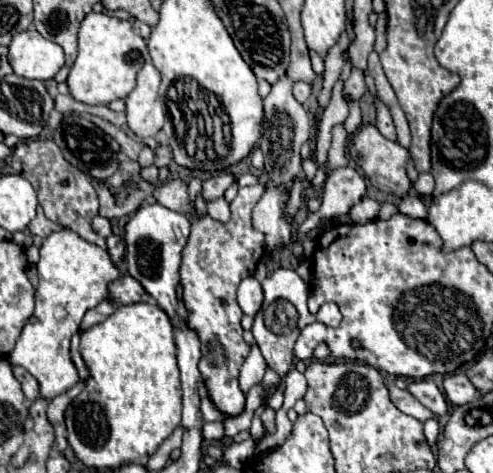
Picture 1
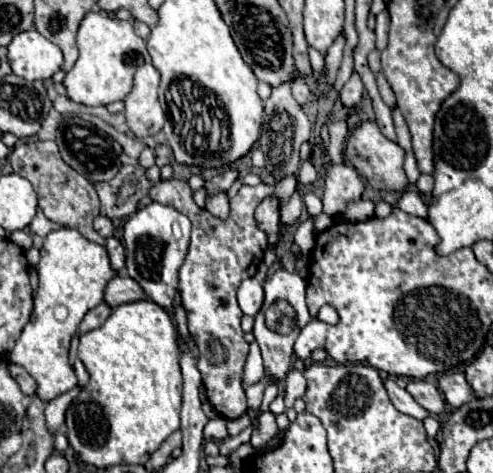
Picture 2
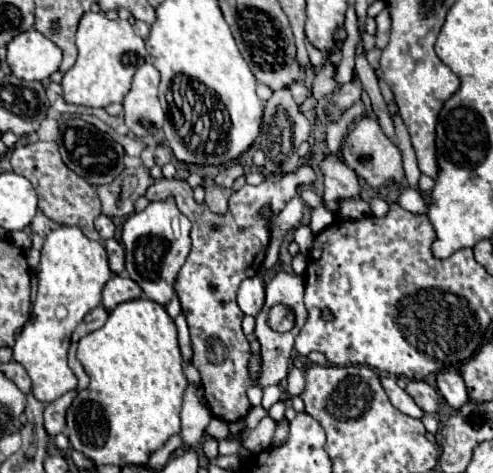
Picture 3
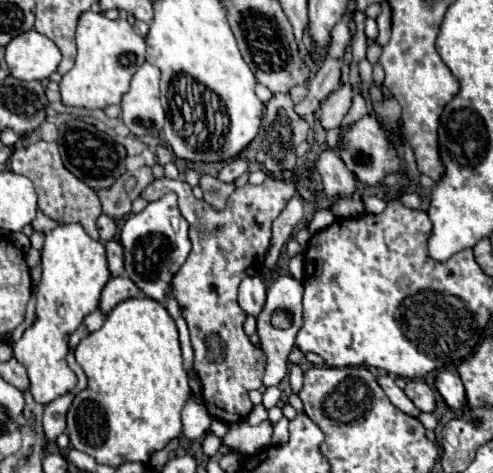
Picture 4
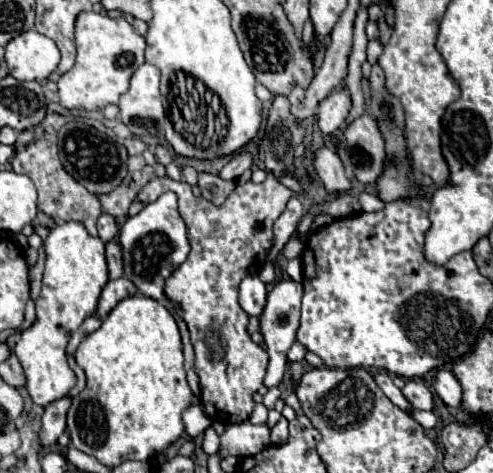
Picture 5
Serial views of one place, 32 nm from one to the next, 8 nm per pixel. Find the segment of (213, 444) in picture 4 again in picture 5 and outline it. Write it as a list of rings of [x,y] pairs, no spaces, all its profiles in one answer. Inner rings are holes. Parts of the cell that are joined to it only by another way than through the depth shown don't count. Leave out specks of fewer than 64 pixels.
[[[208,428],[204,432],[202,448],[208,455],[215,454],[216,450],[220,448],[220,438],[218,438],[218,434],[212,428]]]

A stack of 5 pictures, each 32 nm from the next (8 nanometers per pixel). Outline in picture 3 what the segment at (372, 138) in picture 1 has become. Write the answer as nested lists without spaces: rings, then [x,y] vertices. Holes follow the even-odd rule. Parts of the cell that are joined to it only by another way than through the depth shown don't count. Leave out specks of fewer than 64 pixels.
[[[362,118],[350,128],[350,134],[346,134],[344,144],[342,144],[342,160],[352,170],[356,170],[356,174],[360,178],[364,178],[368,186],[372,186],[376,190],[378,188],[400,186],[406,180],[404,170],[402,170],[402,152],[400,152],[400,148],[384,136],[384,132],[380,130],[380,126],[374,118]]]

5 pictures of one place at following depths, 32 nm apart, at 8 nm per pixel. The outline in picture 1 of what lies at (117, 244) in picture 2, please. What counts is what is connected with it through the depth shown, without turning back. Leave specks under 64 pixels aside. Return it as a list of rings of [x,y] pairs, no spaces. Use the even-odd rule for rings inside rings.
[[[110,234],[110,236],[106,238],[106,244],[108,244],[108,254],[112,256],[112,260],[114,260],[116,264],[122,264],[124,250],[126,250],[124,240],[122,240],[120,236],[116,236],[116,234]]]

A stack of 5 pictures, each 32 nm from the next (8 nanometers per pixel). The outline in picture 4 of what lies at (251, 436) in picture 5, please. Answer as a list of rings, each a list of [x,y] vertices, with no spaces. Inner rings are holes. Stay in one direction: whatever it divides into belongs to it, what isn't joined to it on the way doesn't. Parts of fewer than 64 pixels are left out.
[[[264,420],[258,426],[246,428],[246,424],[230,426],[228,434],[222,438],[224,444],[238,448],[242,454],[256,454],[264,448],[270,448],[270,438],[274,432],[274,424],[270,420]]]

